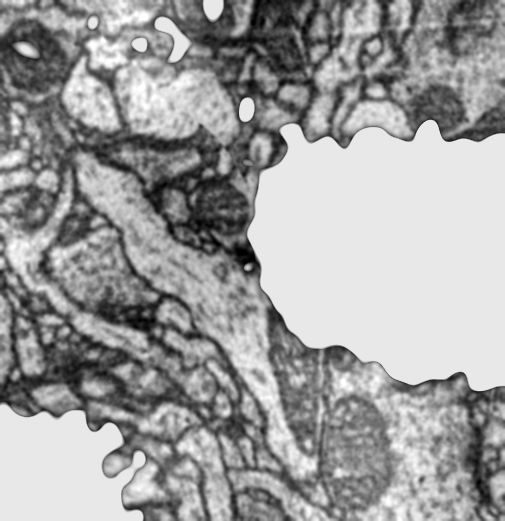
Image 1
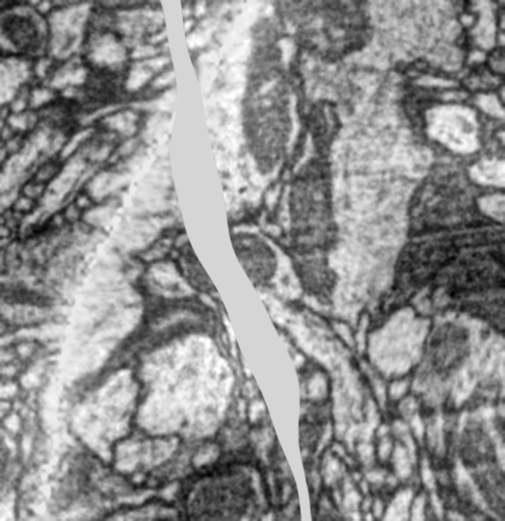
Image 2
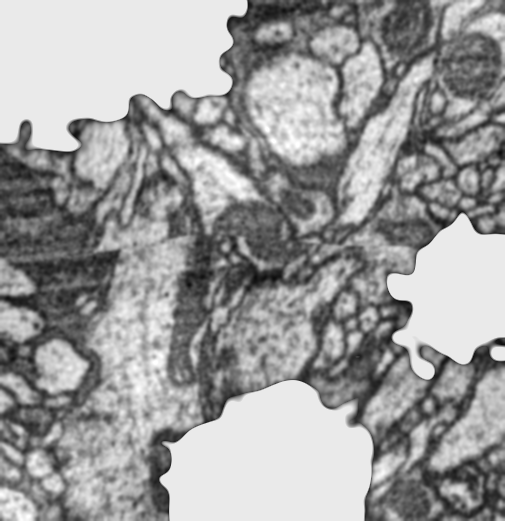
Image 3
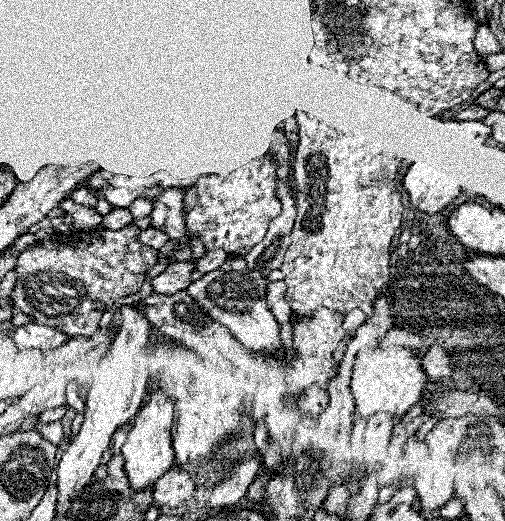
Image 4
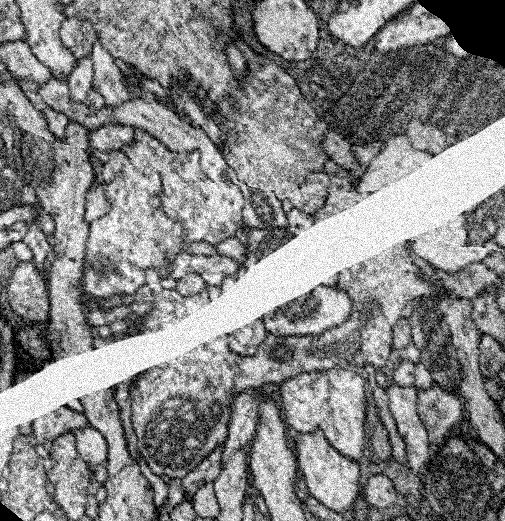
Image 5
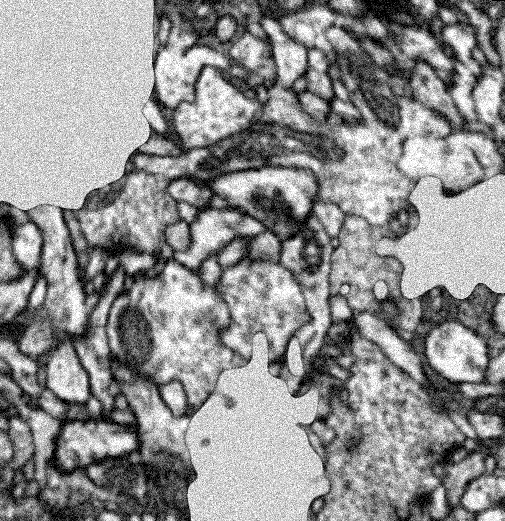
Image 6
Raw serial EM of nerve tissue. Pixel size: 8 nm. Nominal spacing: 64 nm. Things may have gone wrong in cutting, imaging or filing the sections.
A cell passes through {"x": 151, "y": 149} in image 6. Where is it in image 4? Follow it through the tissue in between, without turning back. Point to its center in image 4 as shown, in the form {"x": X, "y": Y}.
{"x": 84, "y": 354}

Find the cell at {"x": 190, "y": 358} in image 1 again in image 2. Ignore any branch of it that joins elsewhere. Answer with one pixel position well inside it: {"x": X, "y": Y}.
{"x": 104, "y": 187}

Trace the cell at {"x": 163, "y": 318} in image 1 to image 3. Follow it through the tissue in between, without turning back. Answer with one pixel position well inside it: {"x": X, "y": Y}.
{"x": 345, "y": 304}

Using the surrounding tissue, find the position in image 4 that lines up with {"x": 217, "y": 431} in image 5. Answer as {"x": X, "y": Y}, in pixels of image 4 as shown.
{"x": 85, "y": 322}

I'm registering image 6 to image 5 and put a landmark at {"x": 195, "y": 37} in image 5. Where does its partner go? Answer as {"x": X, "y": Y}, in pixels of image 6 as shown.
{"x": 382, "y": 384}

